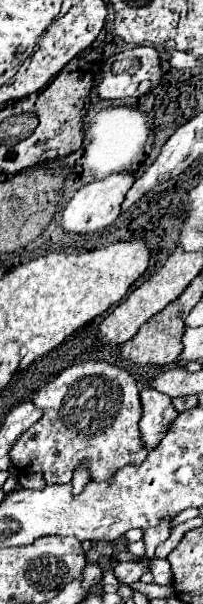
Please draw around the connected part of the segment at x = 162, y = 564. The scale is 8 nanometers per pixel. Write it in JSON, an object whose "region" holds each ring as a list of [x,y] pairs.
{"region":[[[152,559],[150,569],[152,569],[152,575],[154,575],[156,583],[160,583],[160,585],[172,583],[172,569],[170,569],[168,559]]]}

